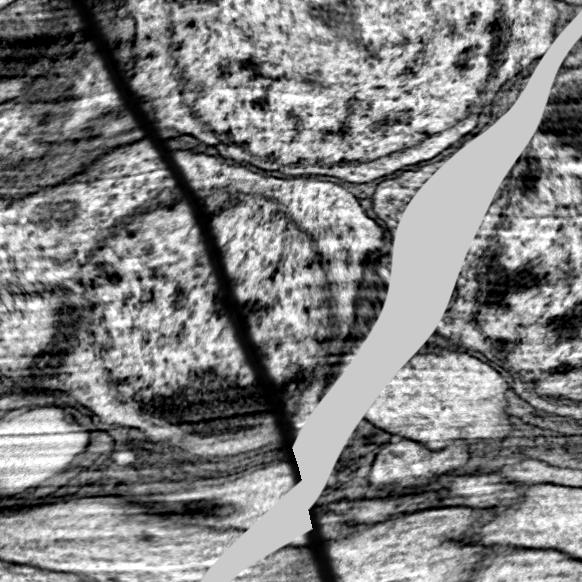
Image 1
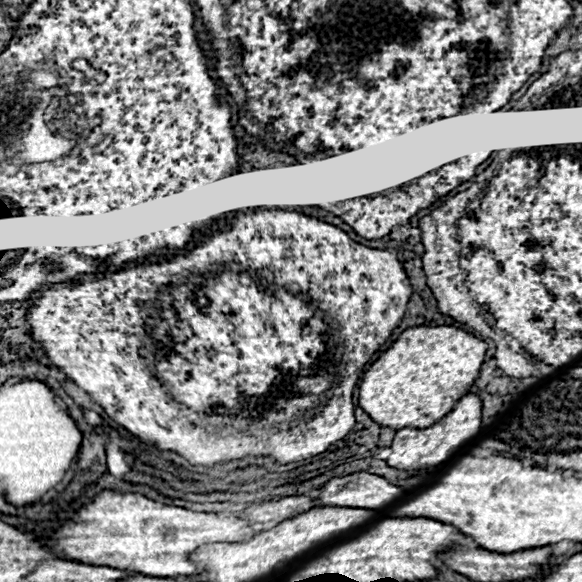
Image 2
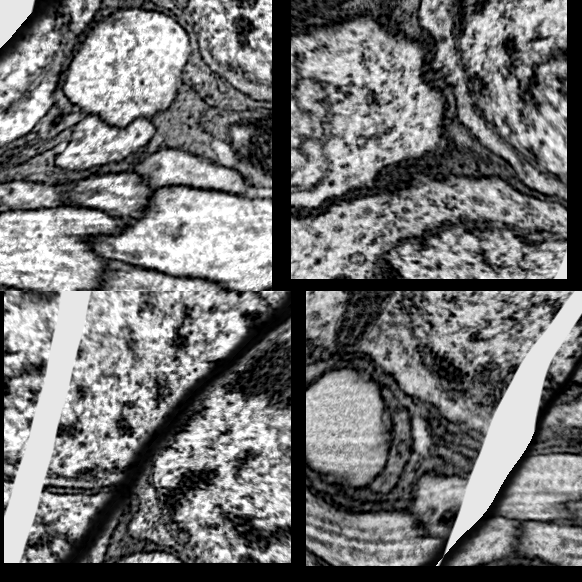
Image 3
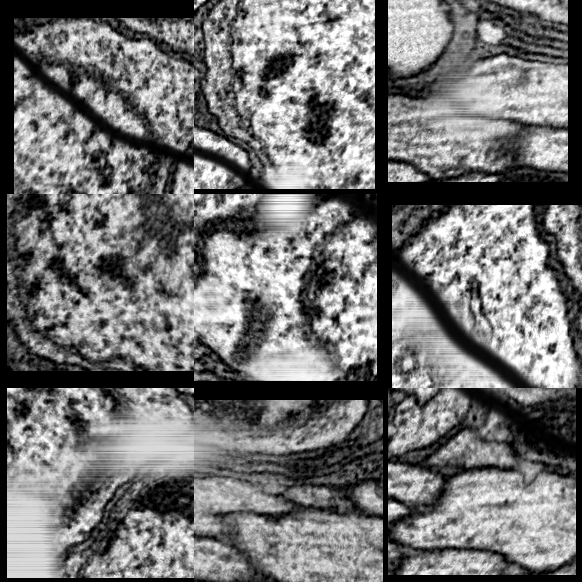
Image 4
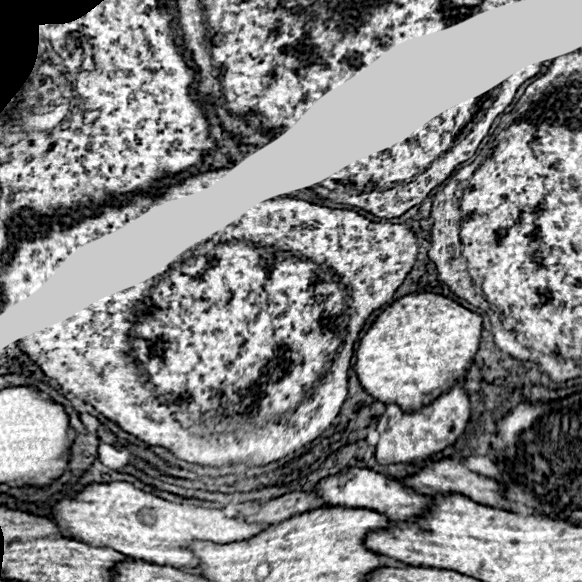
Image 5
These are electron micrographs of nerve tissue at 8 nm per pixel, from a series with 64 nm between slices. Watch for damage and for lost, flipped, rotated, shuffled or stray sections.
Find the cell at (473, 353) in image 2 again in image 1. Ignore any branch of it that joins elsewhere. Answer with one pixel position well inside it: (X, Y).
(446, 400)

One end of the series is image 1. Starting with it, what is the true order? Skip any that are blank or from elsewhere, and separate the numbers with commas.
1, 3, 4, 5, 2

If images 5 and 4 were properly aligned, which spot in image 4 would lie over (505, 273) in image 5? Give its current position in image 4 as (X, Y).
(277, 107)

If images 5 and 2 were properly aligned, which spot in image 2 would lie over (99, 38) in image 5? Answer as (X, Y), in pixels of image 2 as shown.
(114, 59)

